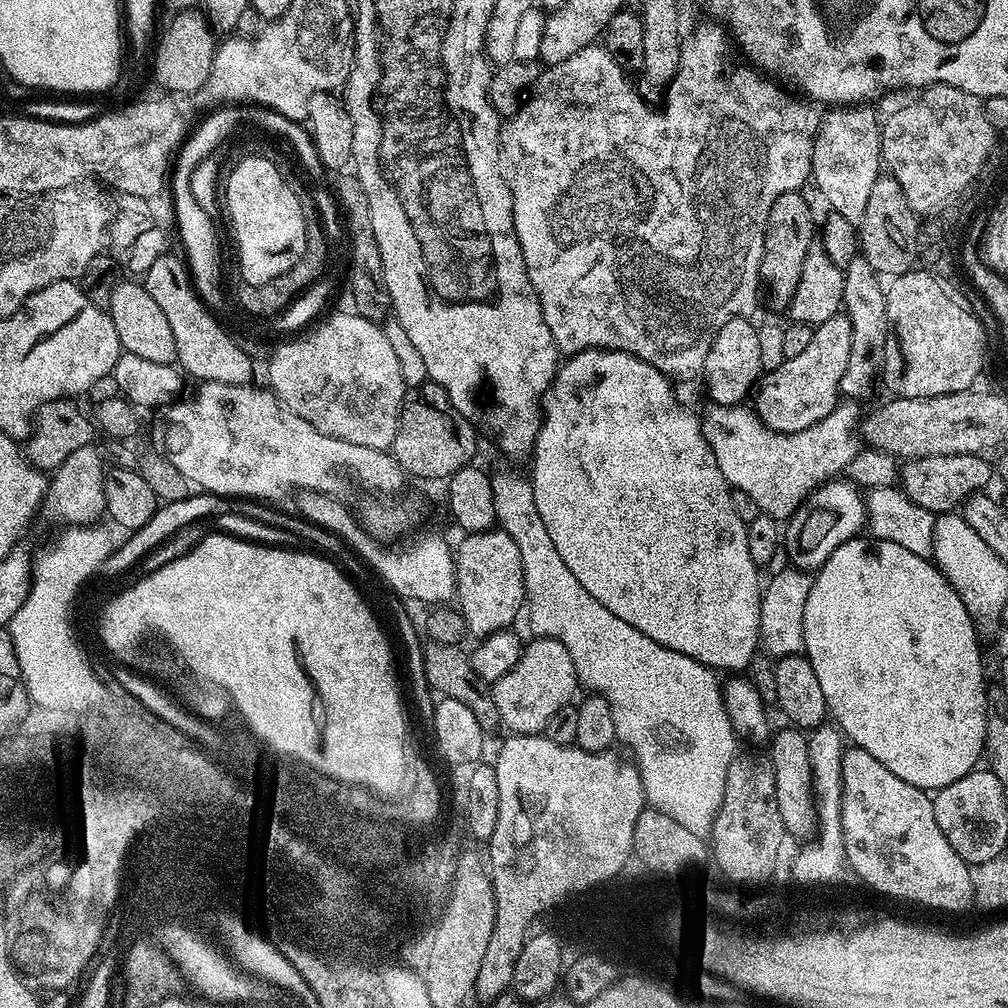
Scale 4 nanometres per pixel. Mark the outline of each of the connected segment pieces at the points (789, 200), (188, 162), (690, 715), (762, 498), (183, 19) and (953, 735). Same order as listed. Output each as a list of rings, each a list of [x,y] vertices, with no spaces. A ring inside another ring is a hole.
[[[799,191],[787,192],[778,197],[774,206],[770,206],[770,218],[766,226],[764,235],[764,254],[760,263],[760,277],[766,292],[768,288],[768,298],[774,309],[783,311],[787,309],[792,301],[794,290],[797,289],[801,280],[802,263],[805,262],[806,254],[814,247],[814,237],[818,232],[817,221],[812,221],[812,208],[808,205],[808,200]]]
[[[224,106],[219,110],[209,111],[212,113],[199,121],[195,131],[180,146],[178,159],[174,164],[174,175],[170,180],[170,192],[172,188],[172,196],[176,199],[174,224],[176,228],[184,224],[184,230],[178,236],[182,244],[192,244],[192,256],[187,259],[187,263],[190,265],[192,276],[200,276],[200,285],[196,287],[196,291],[204,288],[204,292],[208,292],[208,296],[216,296],[216,268],[222,263],[220,248],[216,245],[218,228],[208,228],[208,224],[204,224],[204,220],[196,220],[196,216],[200,216],[200,212],[196,212],[197,204],[192,204],[194,194],[191,193],[191,174],[200,160],[212,154],[208,151],[208,144],[221,147],[216,143],[216,132],[208,132],[208,128],[228,128],[228,124],[238,124],[238,116],[231,110],[233,110],[231,107]]]
[[[495,471],[491,478],[496,524],[514,538],[522,554],[526,616],[528,612],[531,635],[536,638],[549,636],[551,640],[562,642],[562,646],[570,650],[570,658],[574,658],[577,681],[610,702],[617,741],[632,748],[631,755],[640,769],[647,803],[662,814],[670,814],[674,822],[682,822],[686,830],[707,837],[722,806],[730,762],[738,754],[738,735],[724,705],[722,684],[720,680],[716,681],[717,673],[686,654],[678,654],[678,650],[658,646],[654,638],[646,638],[642,630],[634,630],[630,622],[622,622],[618,614],[610,614],[602,602],[590,598],[582,582],[578,582],[578,578],[570,574],[566,562],[562,562],[550,533],[546,531],[546,522],[542,522],[542,514],[538,514],[538,506],[534,506],[531,479],[516,472]]]
[[[844,398],[837,403],[835,410],[826,414],[814,426],[806,426],[806,430],[797,432],[775,432],[768,428],[748,406],[735,404],[712,404],[708,413],[703,413],[702,427],[704,437],[718,458],[718,470],[726,478],[726,482],[737,492],[750,494],[754,502],[758,502],[761,513],[773,516],[775,520],[787,521],[800,509],[804,499],[814,491],[821,482],[827,481],[828,476],[836,476],[847,469],[848,464],[861,452],[862,440],[858,435],[858,425],[862,413],[855,399]]]
[[[180,10],[175,15],[176,17],[169,22],[160,45],[155,45],[156,57],[150,60],[150,76],[168,91],[165,93],[196,94],[210,74],[211,63],[216,57],[218,40],[212,37],[214,29],[203,12]]]
[[[864,539],[848,540],[838,546],[838,550],[834,550],[834,554],[830,554],[830,558],[826,558],[824,565],[815,573],[812,589],[806,599],[802,652],[808,657],[810,666],[814,666],[814,674],[818,674],[818,683],[822,685],[822,694],[826,697],[831,719],[836,719],[833,720],[835,727],[839,728],[855,747],[866,750],[866,754],[874,754],[874,758],[878,758],[878,762],[882,762],[886,770],[898,774],[902,782],[910,782],[925,790],[939,790],[950,786],[950,782],[958,782],[958,778],[973,771],[986,752],[984,739],[988,733],[990,711],[988,712],[988,692],[984,689],[984,660],[980,657],[982,644],[962,598],[956,593],[956,588],[931,559],[912,554],[894,542]]]

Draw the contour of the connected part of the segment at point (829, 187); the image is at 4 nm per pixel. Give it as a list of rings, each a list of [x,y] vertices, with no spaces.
[[[836,106],[831,110],[825,111],[828,112],[824,116],[824,121],[819,121],[818,131],[815,133],[813,142],[812,142],[812,170],[810,173],[811,179],[816,180],[816,184],[820,187],[820,192],[822,195],[828,199],[828,208],[833,212],[842,214],[842,218],[846,218],[851,222],[851,224],[859,225],[862,214],[866,214],[866,198],[870,198],[870,190],[874,186],[874,182],[882,174],[882,157],[880,154],[880,129],[882,127],[881,121],[878,119],[876,121],[876,112],[872,106]]]

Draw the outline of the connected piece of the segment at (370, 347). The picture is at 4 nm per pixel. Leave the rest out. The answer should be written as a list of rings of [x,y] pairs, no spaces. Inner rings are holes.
[[[352,310],[336,312],[329,320],[323,320],[311,329],[313,332],[309,336],[300,334],[275,346],[267,361],[267,383],[291,412],[298,414],[298,418],[306,418],[306,422],[322,434],[342,442],[354,442],[354,446],[370,446],[370,450],[387,452],[394,442],[394,434],[398,434],[400,411],[404,409],[406,399],[402,370],[390,341],[377,321],[357,316]]]

